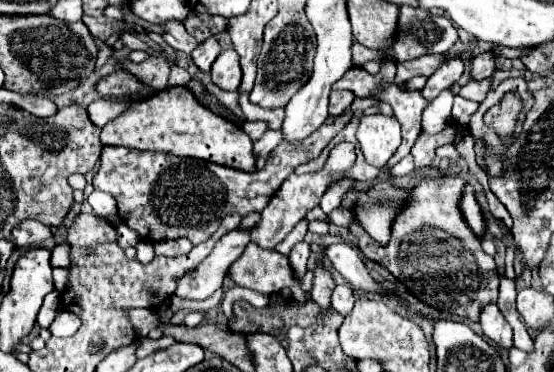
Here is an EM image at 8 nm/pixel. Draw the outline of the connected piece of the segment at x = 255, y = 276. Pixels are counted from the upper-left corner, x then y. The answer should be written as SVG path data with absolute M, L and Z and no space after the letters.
M253 242L245 248L245 252L231 264L227 270L227 276L243 288L261 292L261 294L275 294L281 288L293 288L295 298L301 298L299 280L293 278L291 266L287 256L275 252L257 248Z

